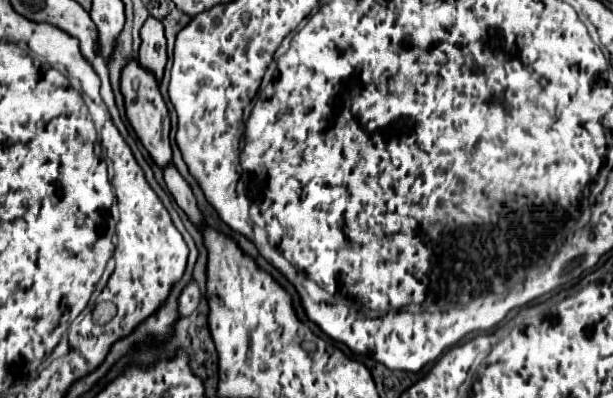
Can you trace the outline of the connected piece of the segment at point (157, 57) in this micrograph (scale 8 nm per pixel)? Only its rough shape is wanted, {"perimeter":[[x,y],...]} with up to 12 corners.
{"perimeter":[[157,18],[141,28],[139,62],[163,78],[165,34]]}

